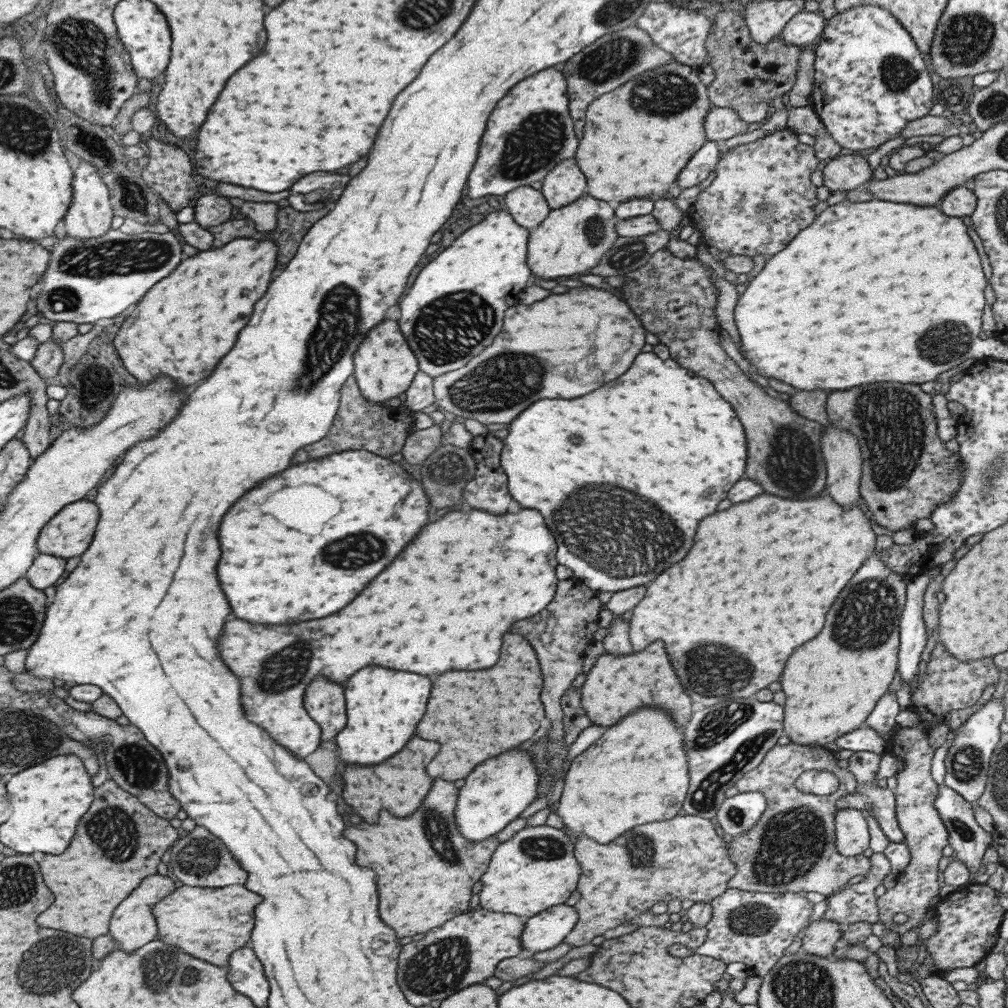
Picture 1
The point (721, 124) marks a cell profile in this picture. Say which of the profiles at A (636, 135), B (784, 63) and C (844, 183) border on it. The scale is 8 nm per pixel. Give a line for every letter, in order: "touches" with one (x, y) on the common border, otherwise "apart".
A: touches (703, 124)
B: touches (734, 111)
C: apart

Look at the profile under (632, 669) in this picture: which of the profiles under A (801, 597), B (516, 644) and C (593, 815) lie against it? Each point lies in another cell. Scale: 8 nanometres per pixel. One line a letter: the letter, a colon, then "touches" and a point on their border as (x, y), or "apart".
A: touches (670, 665)
B: apart
C: touches (647, 707)

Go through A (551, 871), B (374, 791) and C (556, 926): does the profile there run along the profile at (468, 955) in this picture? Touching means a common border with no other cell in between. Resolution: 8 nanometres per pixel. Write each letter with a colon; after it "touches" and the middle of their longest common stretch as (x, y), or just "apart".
A: touches (499, 911)
B: apart
C: touches (519, 939)

